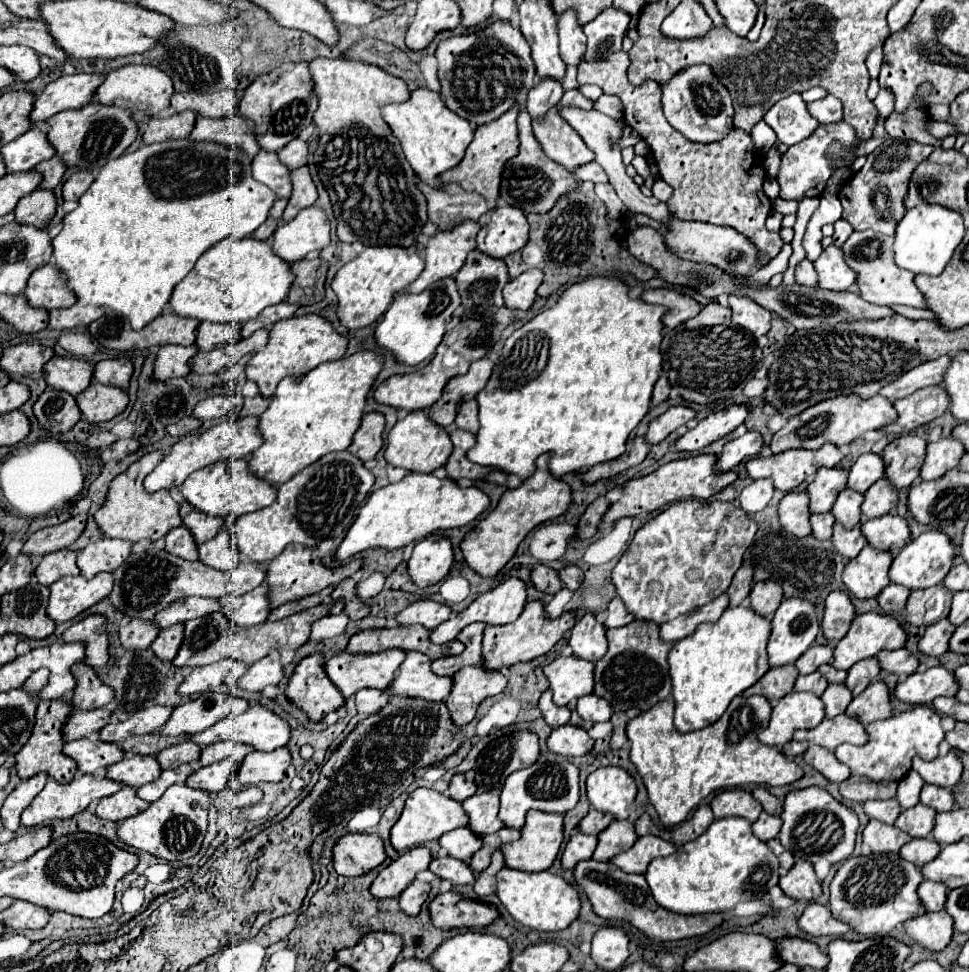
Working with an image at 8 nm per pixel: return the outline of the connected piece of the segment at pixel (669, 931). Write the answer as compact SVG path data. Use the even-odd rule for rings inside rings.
M596 860L578 862L574 868L574 878L578 886L588 894L588 900L592 902L592 908L598 916L606 920L612 920L612 918L628 920L652 940L682 940L682 938L702 936L724 922L722 914L682 916L658 906L642 874L626 874L620 868L616 868L612 862L596 862Z

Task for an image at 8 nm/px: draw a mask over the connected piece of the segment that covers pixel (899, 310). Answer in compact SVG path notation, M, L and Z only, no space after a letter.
M892 305L891 308L895 313L900 314L908 319L919 320L935 320L935 314L928 309L920 309L903 305Z

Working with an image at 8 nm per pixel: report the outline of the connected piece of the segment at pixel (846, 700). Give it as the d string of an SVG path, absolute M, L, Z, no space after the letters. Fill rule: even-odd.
M830 684L826 692L822 694L822 700L826 704L826 718L834 718L838 714L844 714L848 704L852 702L852 692L846 688L846 684Z

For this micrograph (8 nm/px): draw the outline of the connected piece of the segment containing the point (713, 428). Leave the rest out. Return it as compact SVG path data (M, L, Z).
M726 406L724 410L712 412L706 418L702 418L692 430L688 430L682 438L674 442L674 448L680 452L696 452L704 446L724 438L728 432L738 428L746 420L748 408L746 406Z

